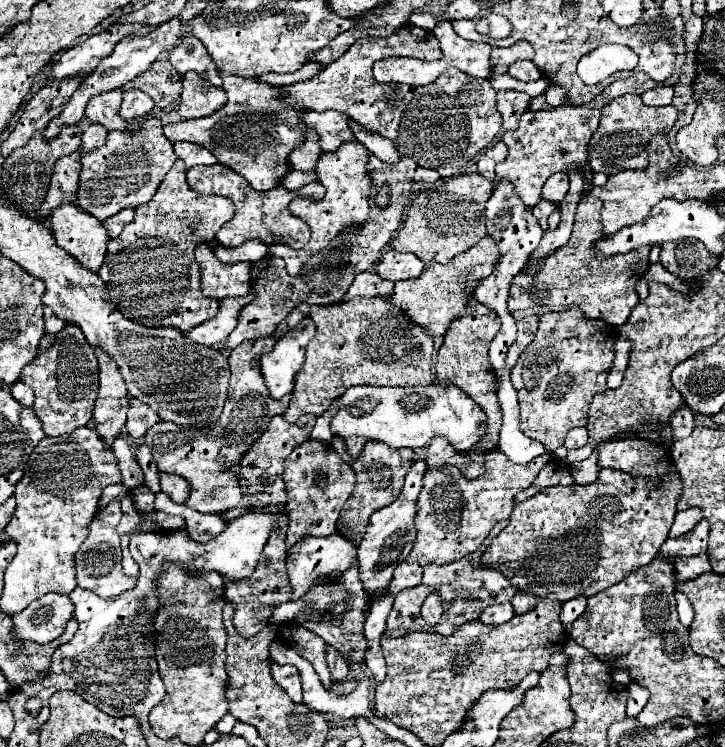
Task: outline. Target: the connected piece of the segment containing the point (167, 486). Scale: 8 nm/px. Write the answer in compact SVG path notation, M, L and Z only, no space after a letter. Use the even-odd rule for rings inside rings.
M159 472L159 486L161 492L167 494L173 502L185 502L189 496L189 484L181 476Z

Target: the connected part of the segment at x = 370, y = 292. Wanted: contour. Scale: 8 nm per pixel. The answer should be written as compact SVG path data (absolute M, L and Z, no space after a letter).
M363 272L349 286L345 300L351 300L355 296L389 296L391 292L393 292L393 282L387 282L373 272Z

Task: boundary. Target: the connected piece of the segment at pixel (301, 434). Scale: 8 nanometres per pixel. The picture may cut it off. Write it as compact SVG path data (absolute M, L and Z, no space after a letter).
M303 414L295 424L289 424L283 416L273 416L267 430L261 434L261 438L249 448L249 452L241 460L241 472L239 472L239 486L243 496L253 496L257 492L269 492L271 494L271 504L265 510L275 510L281 508L285 510L285 484L281 482L281 472L283 472L283 460L291 454L291 450L305 440L309 440L313 424L315 424L313 414Z

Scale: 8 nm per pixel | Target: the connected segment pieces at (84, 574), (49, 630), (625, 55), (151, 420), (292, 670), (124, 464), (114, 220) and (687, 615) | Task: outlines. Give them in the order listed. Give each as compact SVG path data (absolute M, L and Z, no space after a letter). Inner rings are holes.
M117 500L107 504L103 510L99 510L97 516L89 522L89 534L83 540L83 544L75 556L77 586L91 590L97 596L105 596L105 598L117 596L117 594L131 590L135 586L135 580L125 576L121 570L121 544L119 544L119 534L115 530L121 516L123 516L123 510L121 510L121 504Z
M45 594L31 602L23 612L13 618L13 634L17 640L33 640L47 644L61 636L65 622L73 616L73 604L69 596Z
M603 44L579 60L577 73L585 84L597 84L619 70L633 70L637 56L631 48L619 44Z
M133 400L131 406L129 406L129 412L127 412L127 432L129 436L133 438L143 438L147 434L147 430L151 426L155 426L159 422L159 416L157 412L153 412L147 404L139 402L139 400Z
M271 664L271 676L273 680L289 694L293 702L303 702L301 700L301 676L295 666L281 666L281 664Z
M117 438L113 442L113 454L117 456L117 462L119 462L119 470L121 470L121 476L123 476L123 484L127 488L135 488L139 484L143 484L143 472L133 456L133 450L131 446L127 444L125 438Z
M123 208L121 212L117 212L109 220L105 220L103 224L105 224L105 230L109 232L109 238L115 238L117 234L121 234L121 228L133 220L133 214L135 212L131 208Z
M675 592L675 600L677 600L677 612L679 612L681 624L689 626L691 620L693 620L693 608L691 608L691 602L689 602L687 596L681 594L681 592Z

